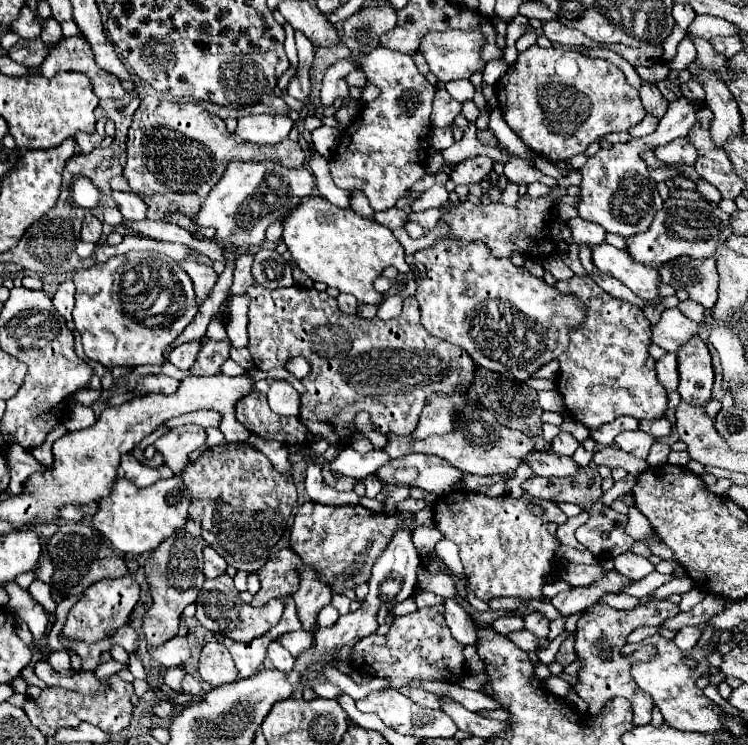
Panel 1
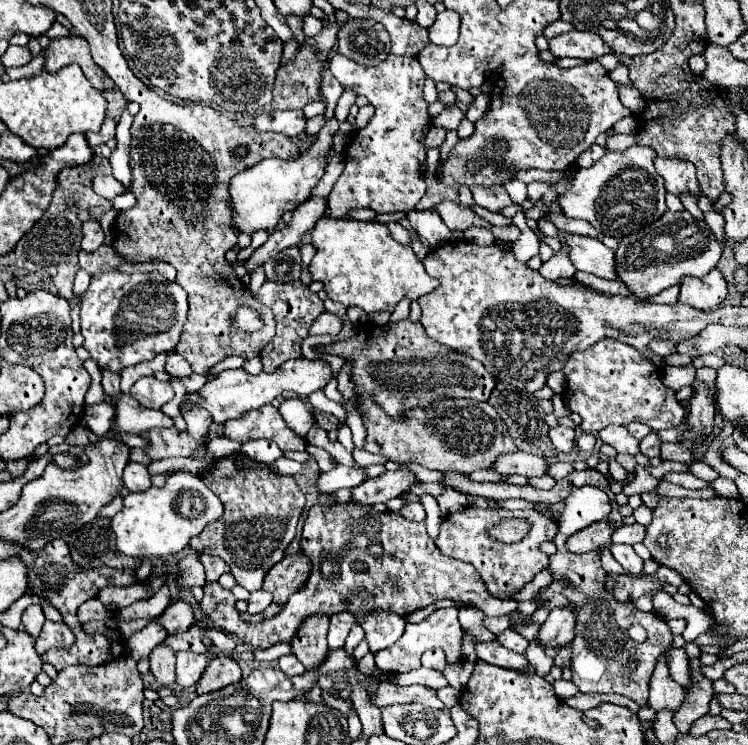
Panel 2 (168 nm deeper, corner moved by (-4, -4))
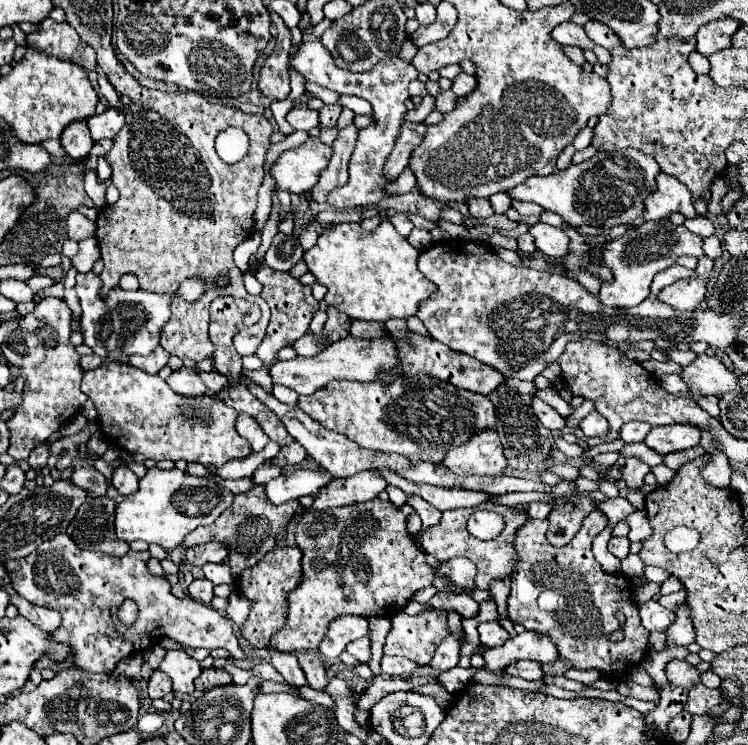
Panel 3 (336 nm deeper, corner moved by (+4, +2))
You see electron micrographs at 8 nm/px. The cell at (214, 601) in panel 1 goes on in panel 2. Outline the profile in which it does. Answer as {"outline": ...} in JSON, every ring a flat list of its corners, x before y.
{"outline":[[356,503,312,505,304,523,300,549,311,561,310,576,306,585,288,599,276,617,246,623,240,619,236,599,230,591,220,583,206,583,204,599,200,601,200,609,206,619,214,627,236,635,254,649,266,649,276,641,290,641,300,623,314,613,334,615,338,611,364,613,390,609,406,617,408,613,442,599,470,601,488,617,510,617,512,625,528,625,532,619,532,615,518,613,516,601,494,599,486,587,482,587,482,579,478,579,478,573,474,573,470,563,442,555,428,537,424,521,414,523,392,511,378,515,372,507]]}

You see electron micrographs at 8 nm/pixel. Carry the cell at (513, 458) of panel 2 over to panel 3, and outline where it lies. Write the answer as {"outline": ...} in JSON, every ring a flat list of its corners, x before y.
{"outline":[[494,429,476,431,464,445,454,447,442,459,454,475,502,475,506,459]]}

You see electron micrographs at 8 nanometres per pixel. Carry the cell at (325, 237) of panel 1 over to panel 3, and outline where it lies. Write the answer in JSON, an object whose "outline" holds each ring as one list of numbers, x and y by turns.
{"outline":[[382,221,374,231,366,233,360,229,358,223,338,223,332,229,324,231,318,237,318,243,304,253,304,261,314,273,316,281,328,289,324,301,330,307,336,307,338,311,346,313,350,319,364,319,364,321,388,321,394,317,412,317,416,315,420,303,434,293,436,285,428,281,416,267,420,251,414,249,406,237,402,237,390,221]]}

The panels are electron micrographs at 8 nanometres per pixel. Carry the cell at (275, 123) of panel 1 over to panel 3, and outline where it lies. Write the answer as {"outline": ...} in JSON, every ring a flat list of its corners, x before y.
{"outline":[[300,103,288,111,286,119,294,127,294,131,310,131,318,125,318,111]]}

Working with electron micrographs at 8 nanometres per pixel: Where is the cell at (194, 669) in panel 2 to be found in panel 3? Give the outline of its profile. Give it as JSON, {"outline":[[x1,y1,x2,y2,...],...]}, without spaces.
{"outline":[[166,651,158,669,164,671,172,679,174,691,186,693,186,695,194,691,194,679,202,673,200,663,188,657,184,651]]}

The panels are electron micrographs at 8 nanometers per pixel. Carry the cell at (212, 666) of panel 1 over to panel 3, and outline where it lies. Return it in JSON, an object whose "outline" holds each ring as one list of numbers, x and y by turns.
{"outline":[[210,667,210,669,204,669,196,681,196,689,198,691,208,691,212,687,220,687,220,685,230,685,232,683,232,677,224,671,224,669,216,669,216,667]]}

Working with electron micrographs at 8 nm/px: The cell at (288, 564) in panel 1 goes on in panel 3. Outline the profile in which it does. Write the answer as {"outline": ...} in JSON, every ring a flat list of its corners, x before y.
{"outline":[[274,547,262,561,254,567,248,567,236,579,236,593,252,601,250,615,242,627,244,639,254,647,268,647,270,637,276,635,288,615,288,595,302,579,302,551,298,547]]}

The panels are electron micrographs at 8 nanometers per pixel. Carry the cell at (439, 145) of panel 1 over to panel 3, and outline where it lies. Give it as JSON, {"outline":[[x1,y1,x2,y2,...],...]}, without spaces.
{"outline":[[405,167,404,171,399,175,393,183,386,187,389,196,398,196,409,192,416,186,416,178,409,167]]}

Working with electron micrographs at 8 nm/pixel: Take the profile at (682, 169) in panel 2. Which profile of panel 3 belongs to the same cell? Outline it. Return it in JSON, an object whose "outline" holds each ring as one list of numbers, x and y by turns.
{"outline":[[656,177,656,191,644,201,644,221,660,221,668,219,672,213,682,213,688,217,698,217,692,205,692,193,678,185,674,177]]}

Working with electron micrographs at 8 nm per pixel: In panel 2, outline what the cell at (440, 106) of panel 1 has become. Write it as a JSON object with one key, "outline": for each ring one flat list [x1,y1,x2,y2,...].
{"outline":[[432,125,426,139,424,139,424,145,426,149,432,149,432,147,440,147,444,143,444,137,446,137,446,129,444,127,436,127]]}

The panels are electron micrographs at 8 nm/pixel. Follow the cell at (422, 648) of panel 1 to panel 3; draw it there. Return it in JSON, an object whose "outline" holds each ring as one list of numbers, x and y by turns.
{"outline":[[424,609,414,617,400,611,392,617,392,631,386,637,384,653,406,657,418,665,428,665,446,635,446,611]]}

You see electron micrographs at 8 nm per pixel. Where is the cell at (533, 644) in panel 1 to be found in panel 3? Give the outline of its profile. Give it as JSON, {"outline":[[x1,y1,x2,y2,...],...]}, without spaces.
{"outline":[[498,621,478,623,478,633,480,633,480,639,482,639,482,643,484,643,486,647,496,647,496,645,502,645,502,643,508,639,506,629,502,629]]}

